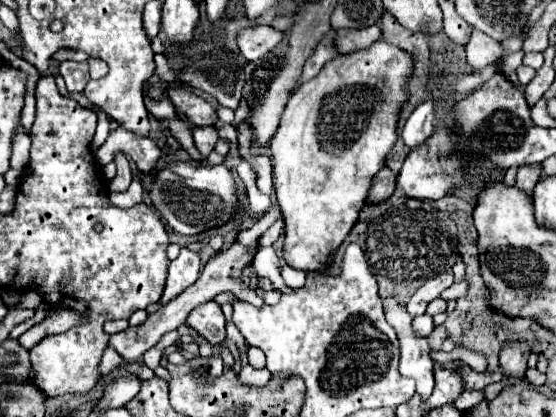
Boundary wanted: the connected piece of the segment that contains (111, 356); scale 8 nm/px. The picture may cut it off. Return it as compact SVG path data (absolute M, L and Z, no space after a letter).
M108 347L108 349L104 351L102 363L100 363L100 373L102 373L102 375L108 375L108 373L110 373L112 369L116 369L120 363L122 363L122 357L120 357L112 347Z

